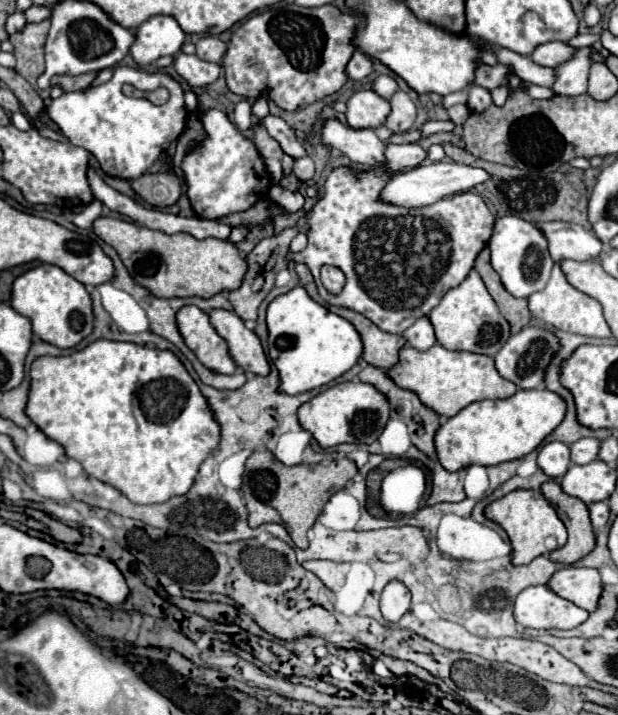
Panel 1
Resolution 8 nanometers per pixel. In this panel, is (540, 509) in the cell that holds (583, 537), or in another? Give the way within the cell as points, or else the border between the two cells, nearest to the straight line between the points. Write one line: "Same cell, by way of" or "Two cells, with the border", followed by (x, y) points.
Two cells, with the border (540, 490), (543, 497), (555, 508), (559, 519), (567, 528), (568, 539), (565, 545), (559, 548), (554, 547)

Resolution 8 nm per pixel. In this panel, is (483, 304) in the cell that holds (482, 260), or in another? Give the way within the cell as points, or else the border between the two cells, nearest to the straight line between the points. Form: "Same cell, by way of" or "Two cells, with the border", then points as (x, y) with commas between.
Two cells, with the border (474, 268), (481, 276), (481, 279), (483, 279), (487, 291), (495, 300), (495, 303), (497, 303), (501, 315), (509, 322), (512, 334)

